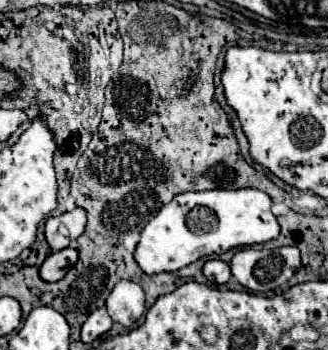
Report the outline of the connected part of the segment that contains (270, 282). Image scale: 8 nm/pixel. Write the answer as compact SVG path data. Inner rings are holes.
M283 246L275 250L237 250L229 262L237 282L253 292L275 292L287 284L287 280L301 266L299 250L295 246Z

